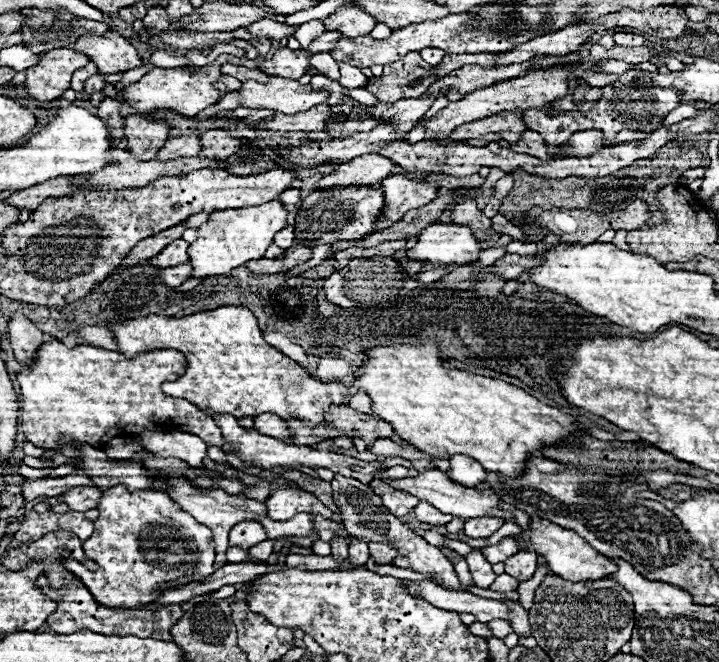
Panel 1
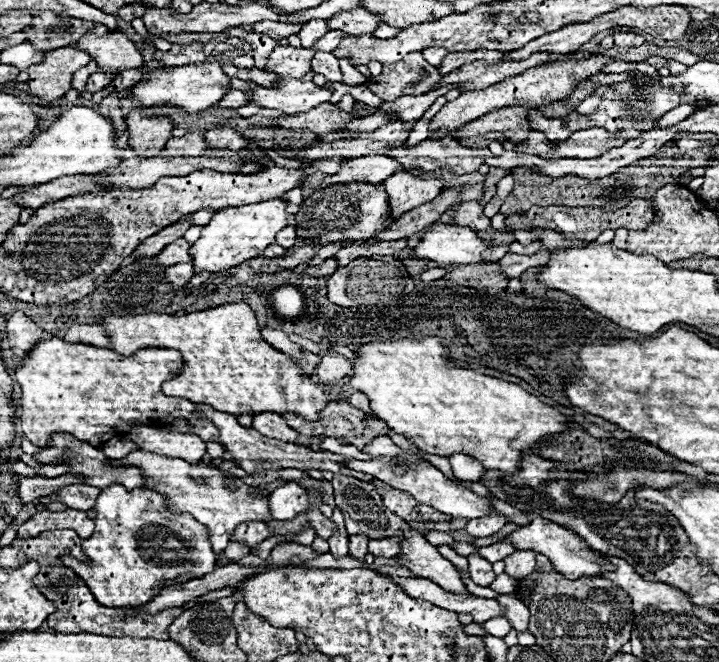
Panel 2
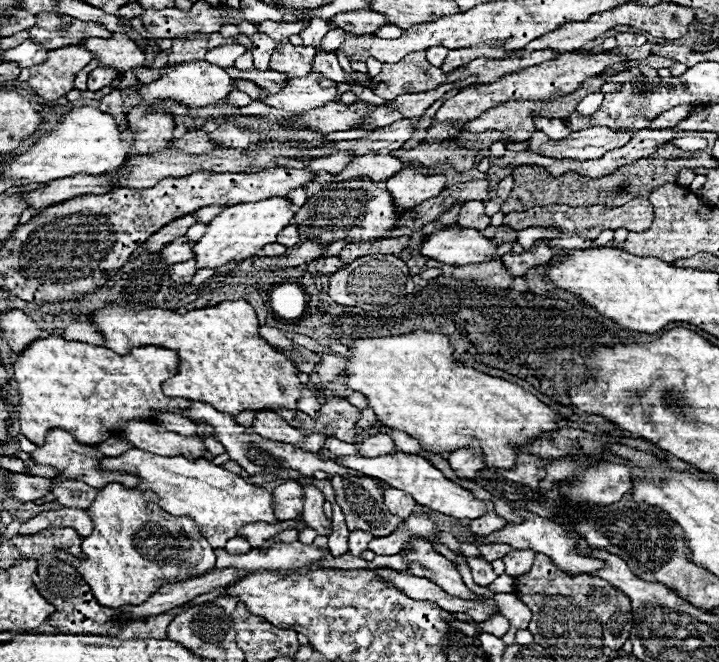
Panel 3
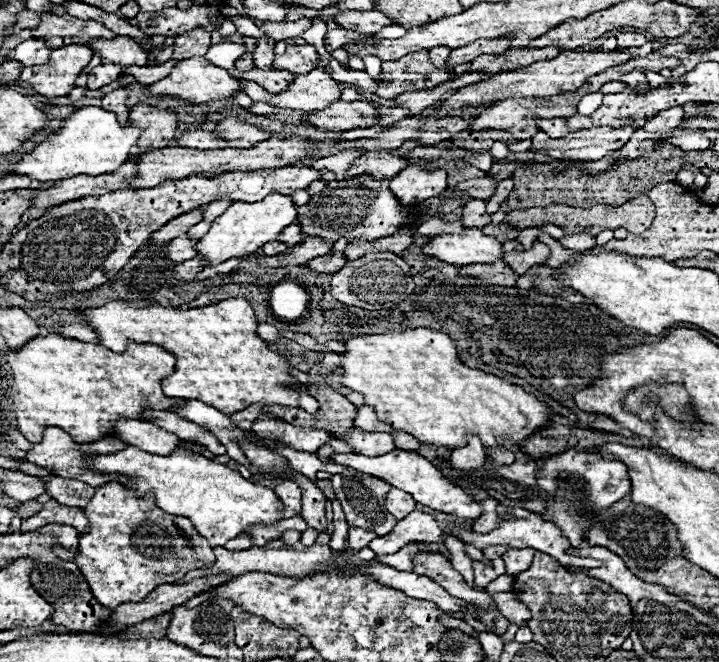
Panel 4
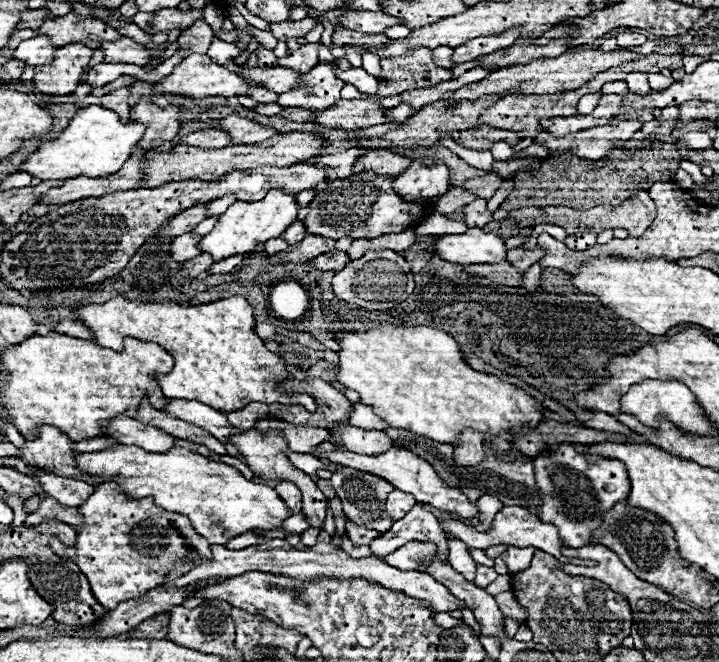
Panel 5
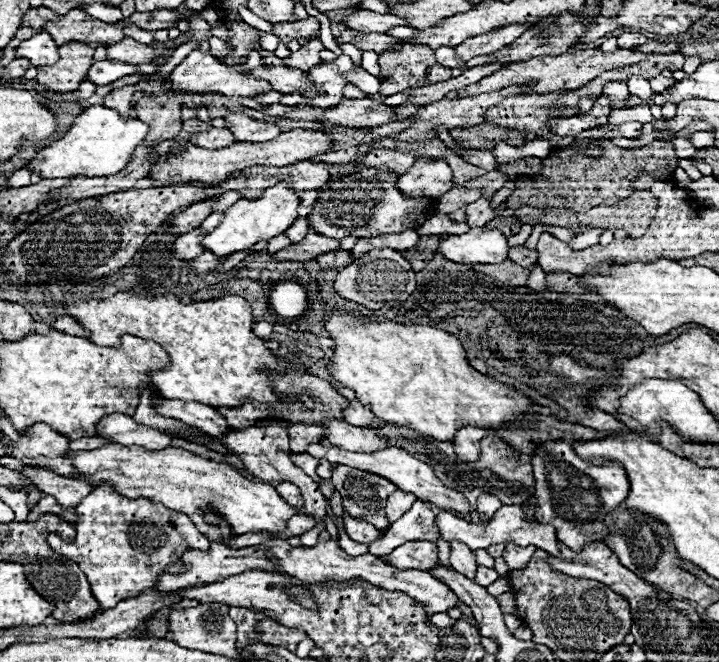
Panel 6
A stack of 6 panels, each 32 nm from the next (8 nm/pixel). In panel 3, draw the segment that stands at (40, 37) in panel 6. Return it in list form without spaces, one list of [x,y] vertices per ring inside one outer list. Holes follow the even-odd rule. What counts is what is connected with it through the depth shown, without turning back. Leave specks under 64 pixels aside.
[[[24,40],[16,48],[4,50],[2,52],[2,62],[14,62],[20,68],[30,68],[32,64],[42,64],[46,60],[46,54],[48,54],[48,50],[40,48],[32,40]]]

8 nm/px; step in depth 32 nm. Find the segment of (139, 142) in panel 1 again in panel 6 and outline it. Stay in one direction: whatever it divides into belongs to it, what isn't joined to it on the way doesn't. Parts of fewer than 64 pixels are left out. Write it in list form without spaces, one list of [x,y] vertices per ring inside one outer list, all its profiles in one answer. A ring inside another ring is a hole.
[[[170,94],[164,106],[160,106],[154,96],[142,98],[134,106],[136,118],[148,124],[148,136],[144,138],[144,146],[158,146],[164,140],[172,140],[178,136],[182,120],[180,120],[180,102],[176,96],[178,94]]]

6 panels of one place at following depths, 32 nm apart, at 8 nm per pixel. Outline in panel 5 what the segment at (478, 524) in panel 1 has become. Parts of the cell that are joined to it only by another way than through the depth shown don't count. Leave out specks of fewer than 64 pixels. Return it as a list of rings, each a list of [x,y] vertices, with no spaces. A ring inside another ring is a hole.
[[[482,496],[478,502],[478,508],[480,508],[480,516],[478,516],[478,528],[480,528],[480,532],[482,530],[488,530],[490,526],[492,526],[492,520],[496,518],[496,512],[502,508],[502,502],[498,500],[498,498],[494,498],[494,496]]]

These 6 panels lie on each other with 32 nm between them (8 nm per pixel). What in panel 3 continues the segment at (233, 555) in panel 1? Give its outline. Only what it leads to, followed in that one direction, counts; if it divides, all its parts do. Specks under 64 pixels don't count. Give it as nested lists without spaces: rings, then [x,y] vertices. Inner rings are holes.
[[[238,536],[229,540],[225,547],[225,550],[231,555],[246,553],[251,549],[249,542]]]

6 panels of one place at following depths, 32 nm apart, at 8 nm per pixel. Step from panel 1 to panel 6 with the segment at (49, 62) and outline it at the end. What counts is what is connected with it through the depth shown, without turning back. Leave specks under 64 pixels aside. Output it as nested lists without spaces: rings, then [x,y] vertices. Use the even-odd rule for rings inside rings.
[[[70,42],[58,48],[58,62],[52,66],[38,68],[36,82],[40,90],[52,92],[74,92],[92,64],[94,48],[82,42]]]

